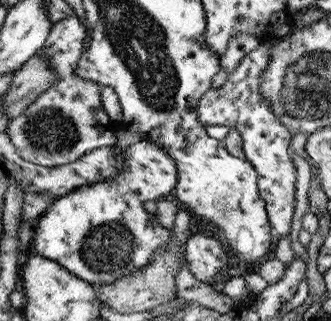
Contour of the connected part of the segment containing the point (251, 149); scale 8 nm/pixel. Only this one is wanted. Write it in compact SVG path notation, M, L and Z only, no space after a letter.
M261 41L257 48L246 54L235 71L225 83L217 88L210 88L198 104L198 121L205 126L223 125L240 132L245 144L246 159L251 161L259 172L258 189L266 201L275 232L287 236L291 230L291 218L295 210L295 166L289 158L290 130L274 116L270 104L262 96L262 77L271 60L271 47Z

